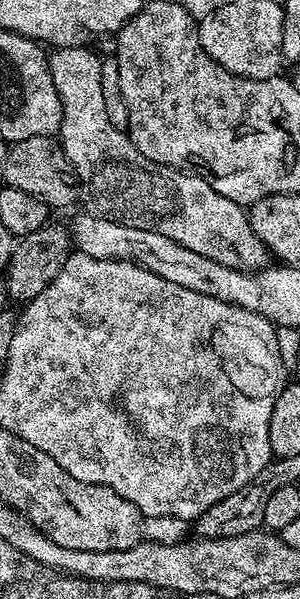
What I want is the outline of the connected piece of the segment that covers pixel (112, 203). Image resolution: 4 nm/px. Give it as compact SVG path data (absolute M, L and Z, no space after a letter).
M88 45L59 46L52 51L54 54L48 55L51 80L61 101L59 145L69 163L73 165L73 172L83 191L83 202L85 198L84 209L98 218L130 225L131 228L162 233L183 248L191 249L201 257L210 257L227 268L257 271L269 266L271 262L269 249L259 240L259 236L253 234L249 215L241 205L227 200L227 196L219 196L219 192L215 192L215 188L211 188L211 184L207 184L204 177L184 170L175 170L171 166L160 166L158 162L147 160L139 152L139 148L135 148L128 133L115 129L111 120L107 120L101 62L89 49Z

